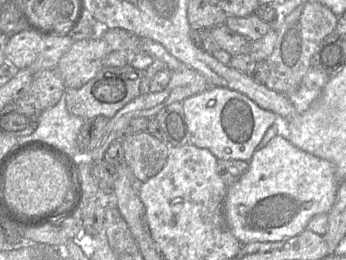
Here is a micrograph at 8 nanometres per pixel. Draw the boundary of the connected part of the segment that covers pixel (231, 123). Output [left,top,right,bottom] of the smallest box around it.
[182,87,276,162]

